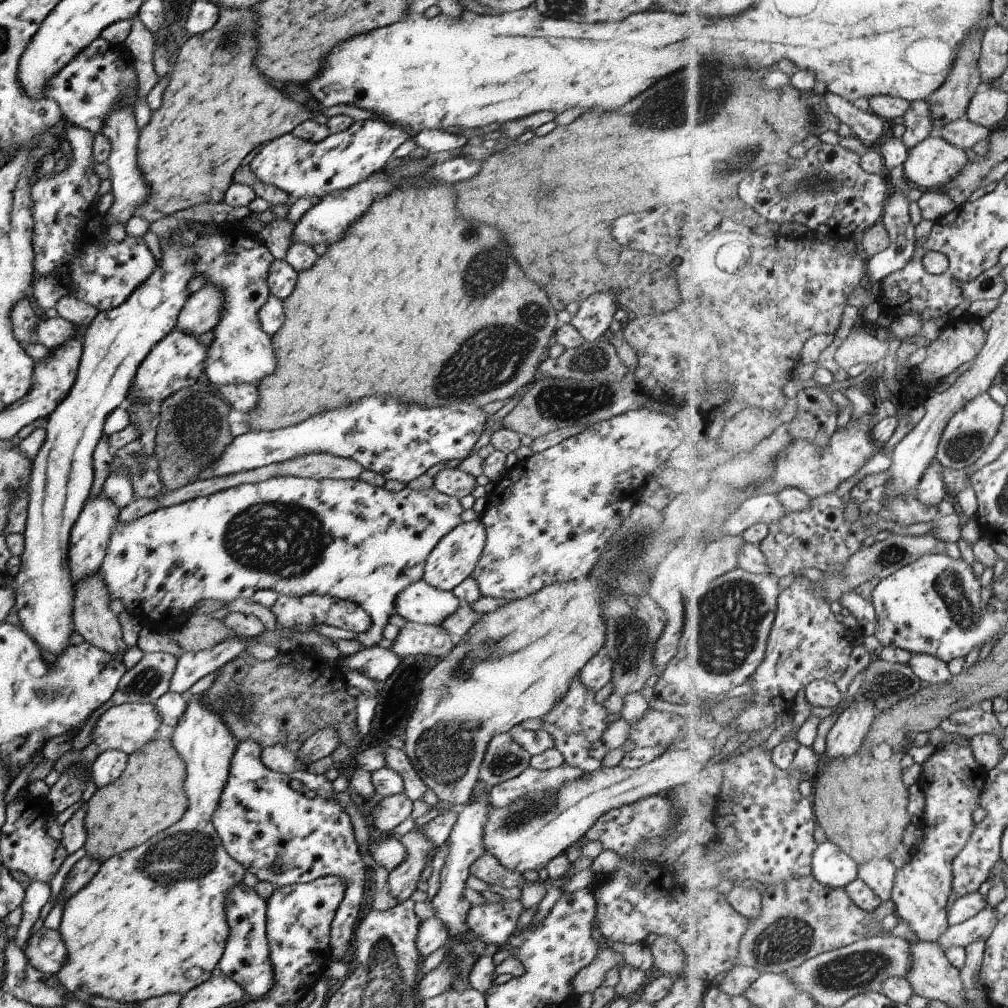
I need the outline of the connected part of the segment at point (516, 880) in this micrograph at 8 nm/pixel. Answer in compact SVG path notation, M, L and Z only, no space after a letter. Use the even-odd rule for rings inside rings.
M483 853L471 864L469 872L487 884L496 884L519 891L525 882L519 873L506 871L489 853Z

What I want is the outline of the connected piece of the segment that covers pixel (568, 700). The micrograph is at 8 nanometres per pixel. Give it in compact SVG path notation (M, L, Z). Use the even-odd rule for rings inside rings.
M577 672L564 695L561 695L542 717L525 719L519 726L535 732L543 729L552 736L554 747L562 754L565 763L580 768L583 773L596 771L601 768L601 758L607 753L600 739L602 732L617 716L608 713L602 704L593 701L594 694L595 692L580 681L580 674Z

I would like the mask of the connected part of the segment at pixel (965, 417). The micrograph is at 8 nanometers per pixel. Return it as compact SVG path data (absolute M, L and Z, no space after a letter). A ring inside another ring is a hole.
M988 392L974 398L965 408L959 409L949 421L938 448L938 459L950 469L969 468L969 465L975 464L993 442L1003 419L1004 407L993 400Z

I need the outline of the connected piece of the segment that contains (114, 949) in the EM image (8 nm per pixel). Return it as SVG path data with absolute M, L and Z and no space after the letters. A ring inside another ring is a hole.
M190 695L186 698L184 711L178 716L177 722L173 726L170 743L173 745L180 759L185 765L185 778L183 790L187 799L186 809L181 816L179 822L175 822L173 826L165 828L163 832L159 832L157 836L149 838L136 847L130 848L118 855L106 858L98 866L97 872L85 883L75 894L72 894L62 907L62 914L58 926L63 944L66 946L66 957L64 963L57 969L54 974L61 985L63 985L68 993L85 1004L91 996L101 996L107 1000L115 1000L119 1004L133 1004L135 1002L146 1001L151 997L158 997L169 993L184 995L194 986L201 984L211 976L211 970L217 966L221 958L225 941L228 935L227 921L224 915L224 898L227 891L234 887L237 883L241 883L244 868L236 860L233 860L221 844L218 834L215 832L211 822L211 815L217 806L219 795L225 786L228 775L231 755L237 746L238 740L230 733L228 726L215 715L211 709L208 709L200 699L200 695Z

